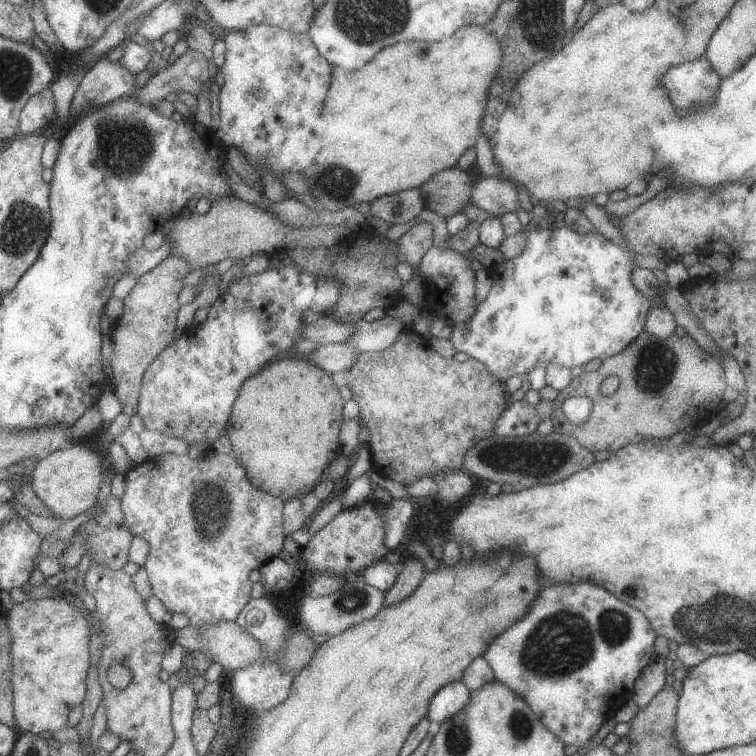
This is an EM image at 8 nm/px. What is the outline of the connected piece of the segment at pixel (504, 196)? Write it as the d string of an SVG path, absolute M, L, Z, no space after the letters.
M482 178L472 186L472 204L501 217L509 212L516 212L520 207L516 186L507 179Z

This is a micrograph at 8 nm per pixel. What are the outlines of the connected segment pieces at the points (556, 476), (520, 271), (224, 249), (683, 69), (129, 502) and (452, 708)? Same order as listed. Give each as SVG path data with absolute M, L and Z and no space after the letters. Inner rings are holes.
M551 430L548 434L534 432L526 436L496 436L473 445L464 456L463 470L472 477L512 484L515 490L526 490L536 485L547 485L566 480L570 475L594 464L594 453L574 436Z
M536 224L536 228L526 232L525 236L526 248L518 258L486 268L492 280L492 290L486 300L478 304L472 318L452 326L449 340L457 352L465 352L482 362L494 378L504 382L512 376L524 377L538 362L571 369L593 358L603 361L624 350L642 334L652 302L632 282L632 272L637 268L632 251L614 244L598 232L578 234L567 225L551 230Z
M226 196L214 201L208 213L196 213L192 218L177 217L175 227L168 237L176 242L172 254L186 256L194 271L214 266L229 258L250 260L251 256L261 252L267 252L271 256L278 250L329 248L340 244L351 232L352 229L346 224L313 225L304 228L287 226L270 210L266 211L236 196Z
M705 57L672 66L662 74L662 88L678 110L705 109L702 104L714 102L720 81L720 75Z
M212 449L203 452L194 451L186 456L180 456L176 453L168 453L166 456L148 460L144 464L133 467L126 475L127 489L123 496L123 507L126 513L126 520L130 528L134 531L135 536L144 536L150 544L152 544L152 552L145 566L150 572L150 578L154 586L154 594L165 606L172 612L182 612L188 614L191 618L191 624L194 626L214 626L220 622L237 622L242 611L253 601L252 590L254 590L254 581L251 574L256 568L262 568L272 558L280 556L286 548L286 532L285 526L285 506L286 502L282 498L278 498L257 486L254 486L253 479L249 477L249 470L246 466L242 466L241 462L234 454L223 454Z
M460 680L442 686L431 698L427 717L438 724L466 708L471 690Z

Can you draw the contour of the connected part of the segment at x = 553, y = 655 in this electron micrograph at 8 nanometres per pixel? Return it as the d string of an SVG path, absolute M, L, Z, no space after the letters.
M594 582L554 584L543 588L530 606L530 614L502 632L502 636L496 636L483 656L490 663L495 680L522 697L558 740L580 748L632 699L636 679L657 659L655 640L658 634L638 610Z

